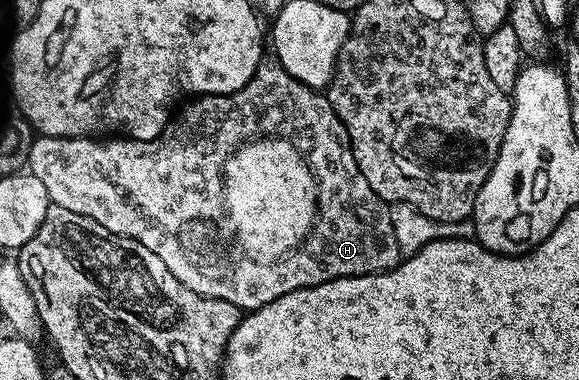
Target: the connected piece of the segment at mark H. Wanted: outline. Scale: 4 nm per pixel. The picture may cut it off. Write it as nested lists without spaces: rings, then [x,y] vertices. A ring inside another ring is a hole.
[[[265,58],[262,59],[260,66],[257,68],[257,73],[251,78],[251,82],[247,82],[247,86],[243,86],[243,90],[232,92],[226,96],[198,96],[190,99],[184,107],[185,106],[186,108],[183,109],[182,112],[180,109],[180,111],[170,119],[168,126],[166,126],[154,140],[86,138],[84,136],[41,136],[40,138],[34,139],[33,145],[29,147],[29,159],[27,161],[28,171],[32,173],[35,178],[39,178],[39,180],[43,182],[44,189],[47,190],[47,194],[52,203],[63,206],[63,210],[75,210],[75,214],[83,214],[87,218],[99,222],[99,226],[107,226],[107,230],[111,230],[111,234],[126,236],[135,242],[139,242],[143,246],[147,246],[147,250],[151,250],[151,254],[159,254],[159,258],[163,258],[163,266],[167,266],[167,270],[171,270],[171,274],[175,274],[175,278],[179,278],[179,282],[183,282],[183,286],[187,286],[187,290],[195,290],[195,294],[203,294],[204,296],[231,302],[236,308],[242,310],[262,308],[263,306],[267,306],[267,302],[275,302],[275,298],[283,298],[283,294],[291,294],[291,290],[319,286],[323,282],[334,280],[335,278],[343,278],[344,276],[370,276],[376,272],[390,272],[392,268],[397,267],[397,265],[401,263],[403,257],[399,250],[399,242],[395,242],[395,226],[391,226],[390,205],[386,203],[386,201],[381,200],[379,194],[375,194],[375,190],[371,190],[371,186],[367,186],[367,178],[363,178],[363,172],[359,170],[358,162],[355,160],[354,150],[351,149],[349,145],[347,130],[343,126],[342,120],[335,114],[334,108],[324,93],[321,93],[318,89],[309,88],[305,84],[299,83],[275,58]],[[274,134],[288,140],[308,162],[309,168],[317,180],[317,206],[319,215],[314,223],[312,232],[305,237],[304,244],[292,254],[272,262],[246,262],[244,259],[241,259],[242,261],[236,260],[236,258],[233,257],[232,250],[225,245],[225,236],[221,233],[221,220],[223,224],[227,216],[225,207],[225,185],[222,183],[225,164],[228,162],[230,156],[250,138],[269,138]]]

